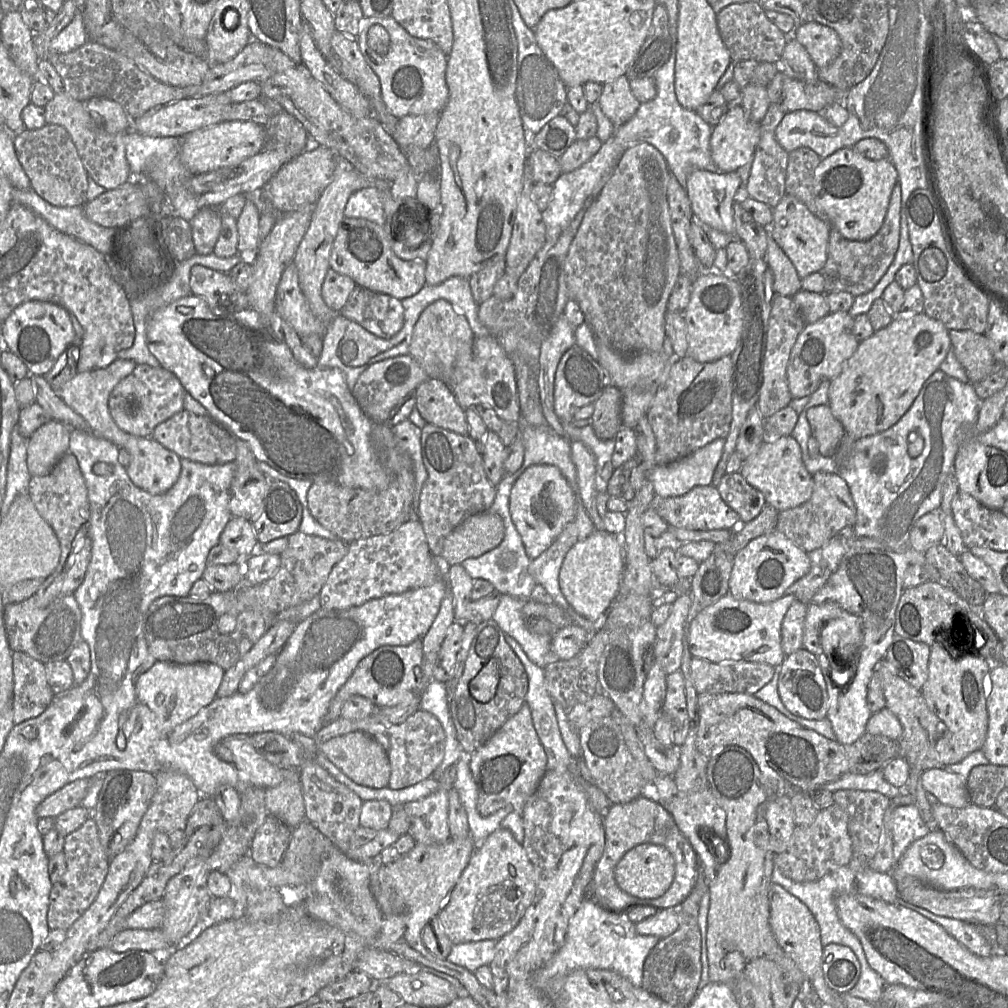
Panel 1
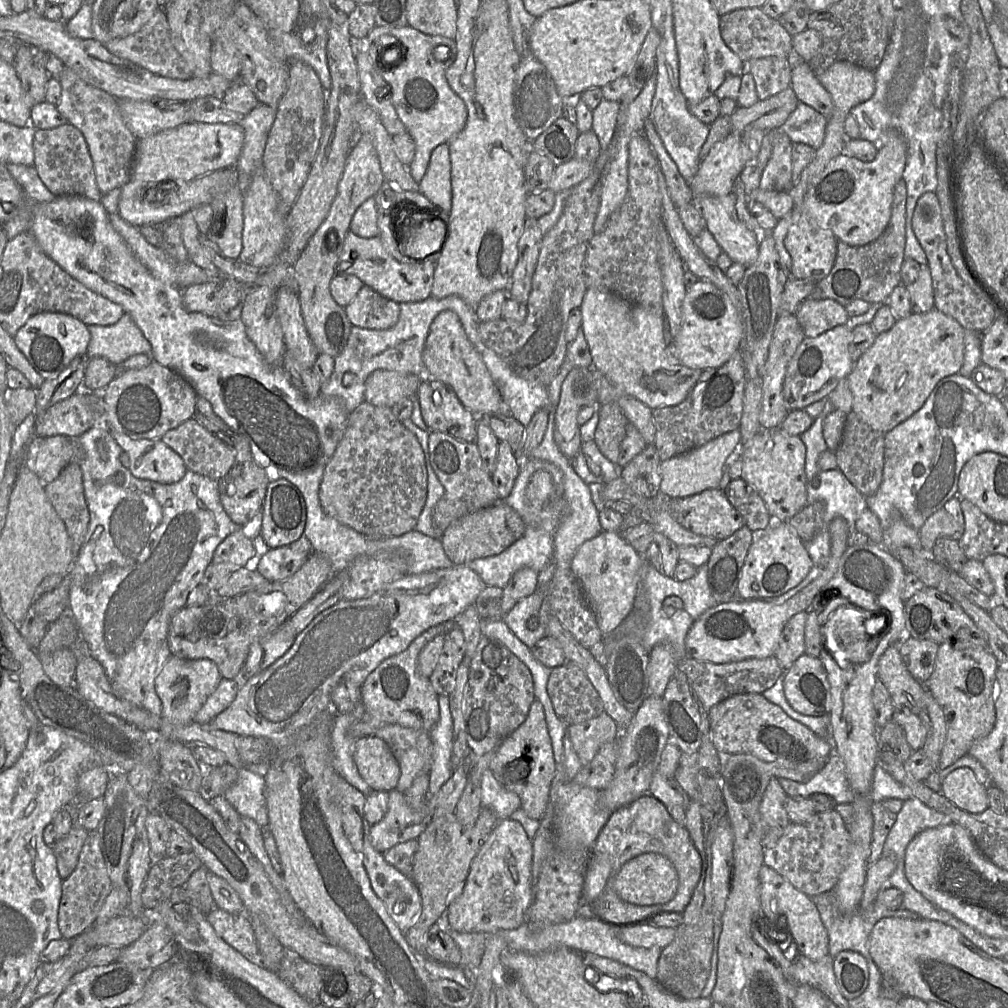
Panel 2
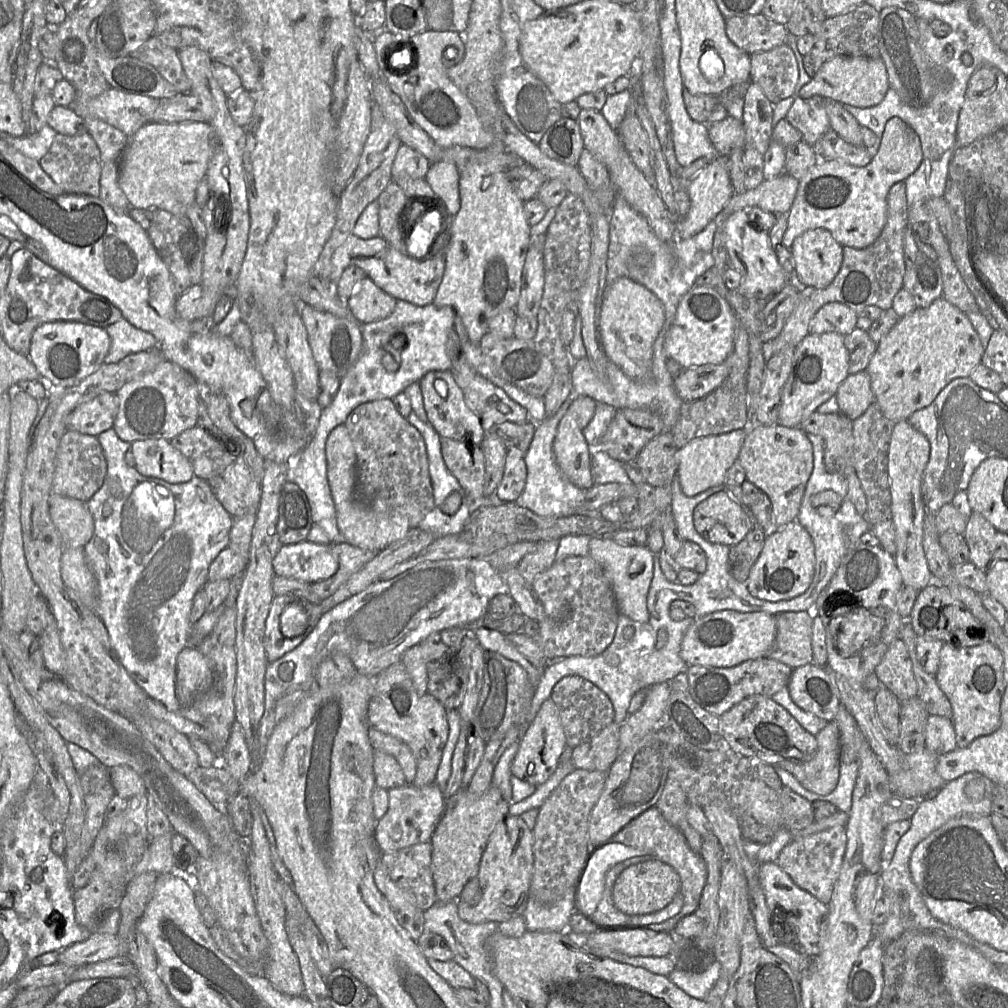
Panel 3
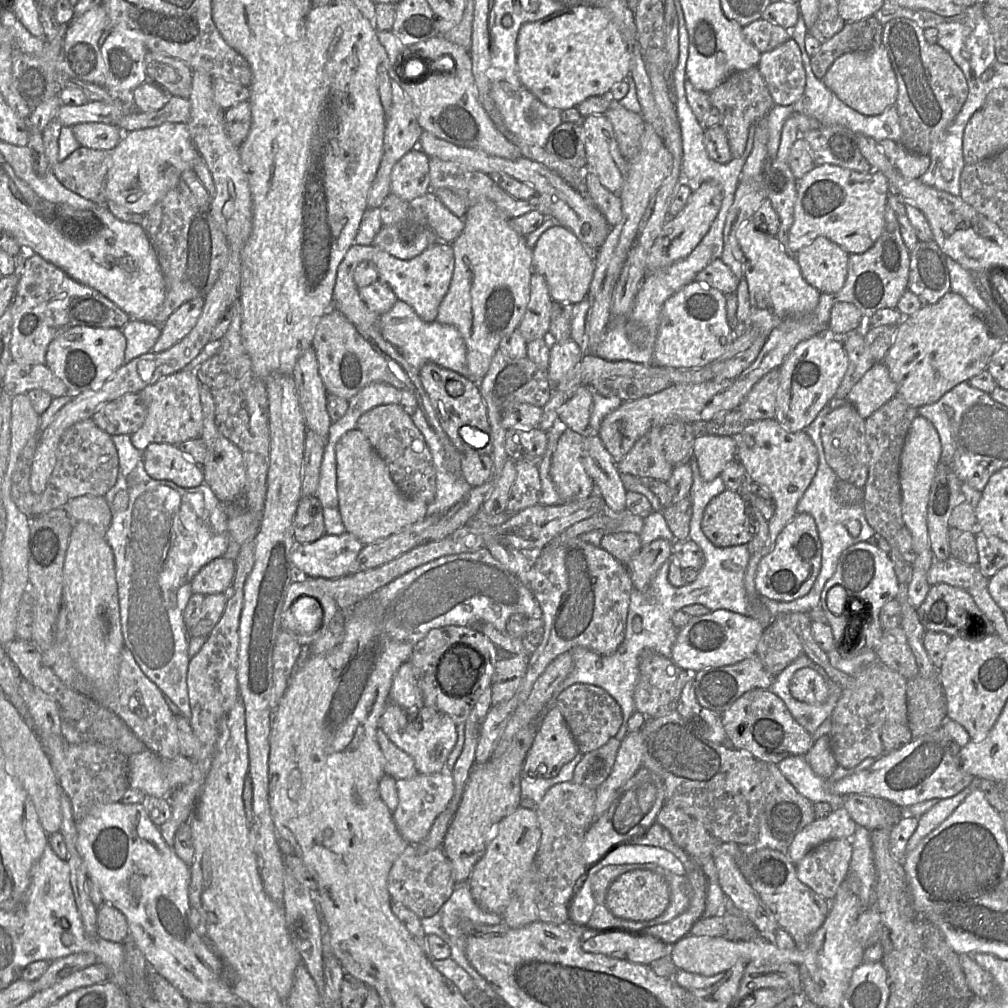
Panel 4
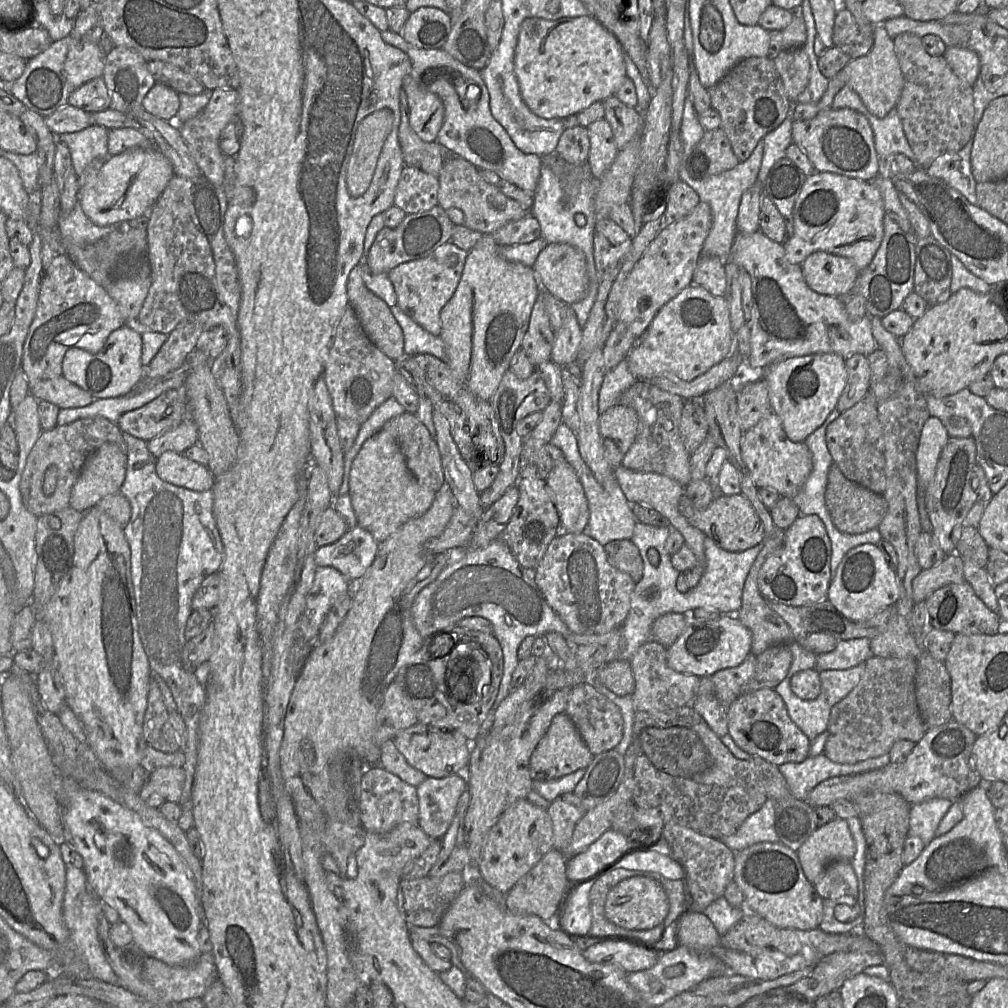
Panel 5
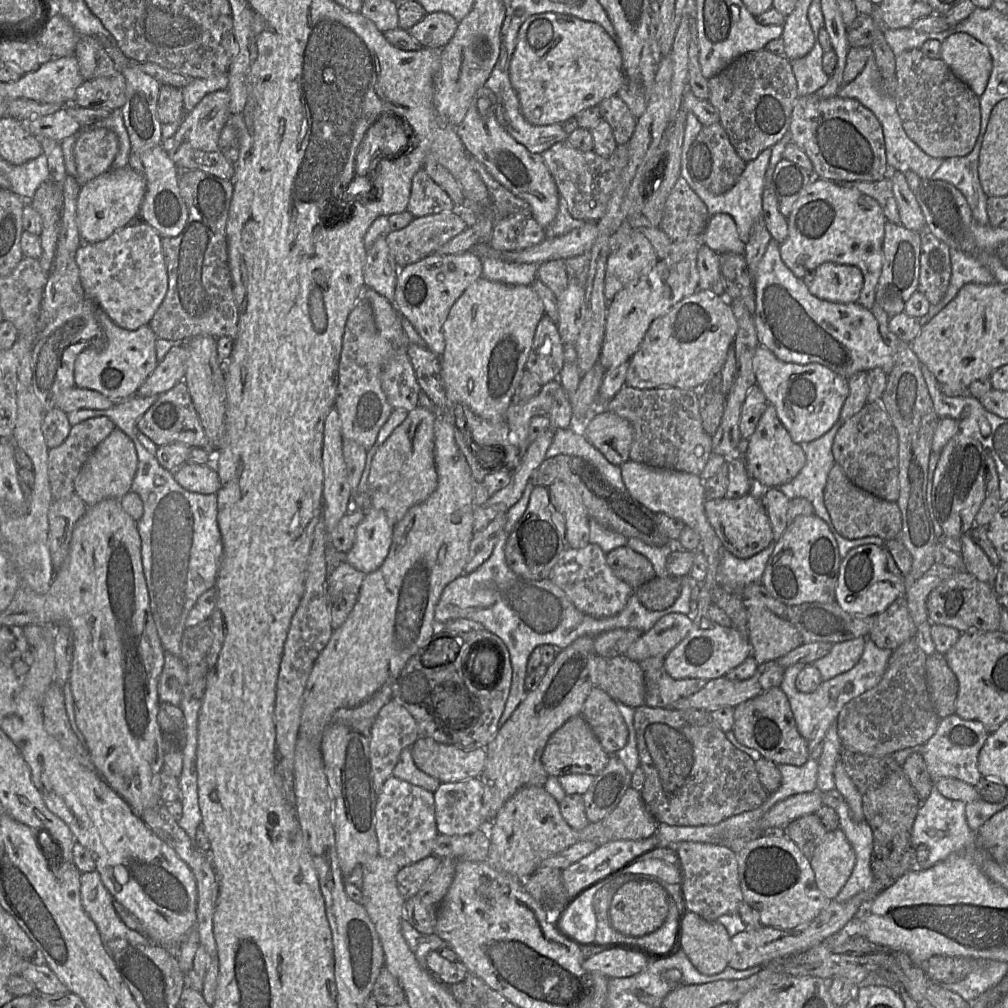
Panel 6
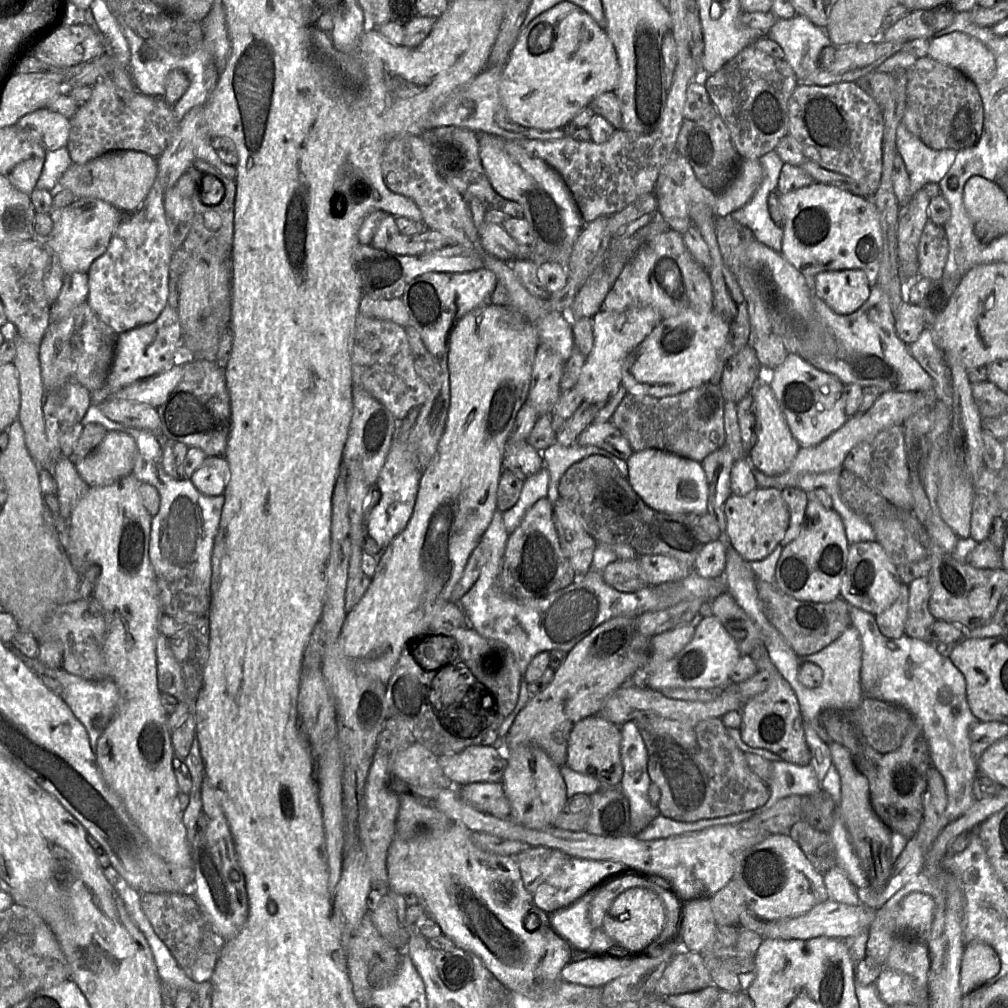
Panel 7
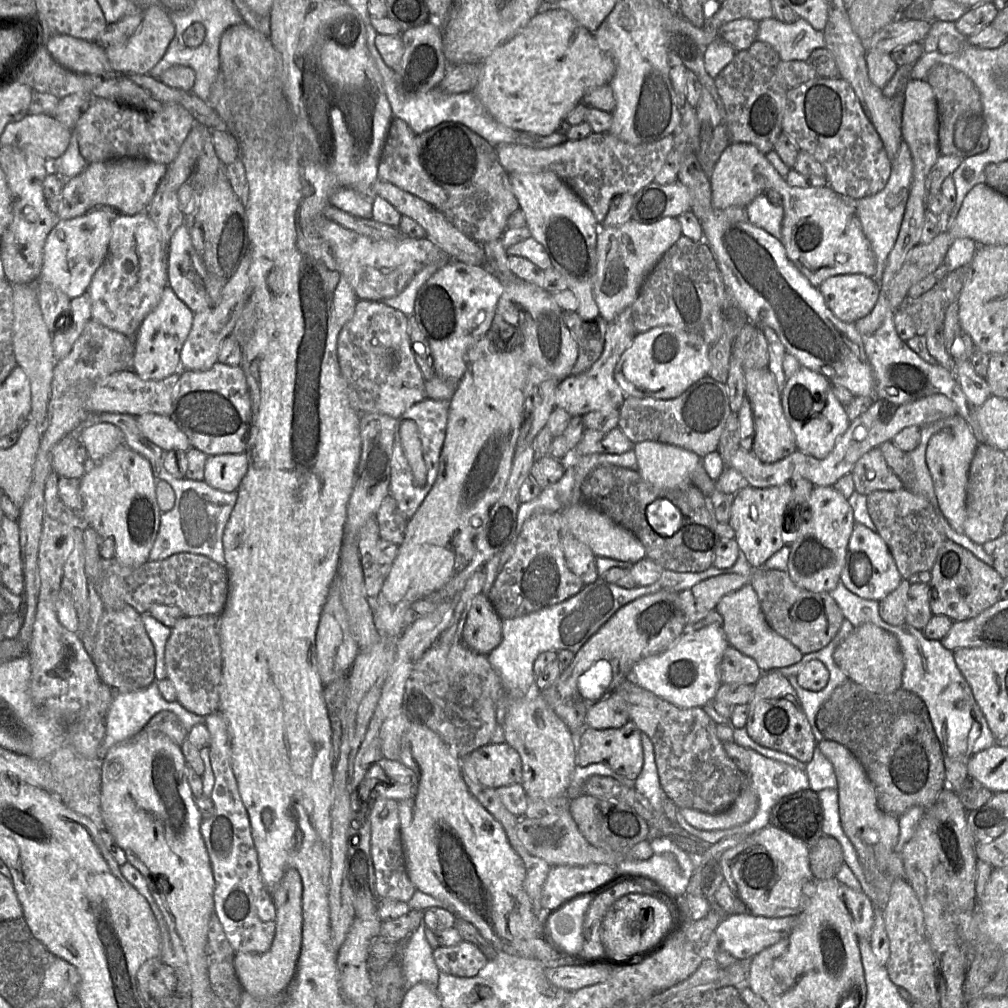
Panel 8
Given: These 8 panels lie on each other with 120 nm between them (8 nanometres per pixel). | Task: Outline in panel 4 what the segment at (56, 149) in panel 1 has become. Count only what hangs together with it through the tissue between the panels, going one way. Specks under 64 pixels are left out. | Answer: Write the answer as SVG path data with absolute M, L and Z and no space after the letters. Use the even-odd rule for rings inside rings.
M80 146L66 159L51 166L55 177L69 190L97 203L106 203L104 184L110 164L110 151Z

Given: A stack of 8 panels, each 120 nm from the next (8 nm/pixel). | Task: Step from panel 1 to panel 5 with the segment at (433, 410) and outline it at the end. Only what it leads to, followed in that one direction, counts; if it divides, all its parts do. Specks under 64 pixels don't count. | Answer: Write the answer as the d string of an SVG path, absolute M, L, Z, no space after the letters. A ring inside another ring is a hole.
M417 354L405 357L404 365L420 381L425 396L433 408L447 420L453 440L469 466L495 464L499 467L504 457L505 446L500 426L489 401L474 395L456 379L446 361L433 355Z

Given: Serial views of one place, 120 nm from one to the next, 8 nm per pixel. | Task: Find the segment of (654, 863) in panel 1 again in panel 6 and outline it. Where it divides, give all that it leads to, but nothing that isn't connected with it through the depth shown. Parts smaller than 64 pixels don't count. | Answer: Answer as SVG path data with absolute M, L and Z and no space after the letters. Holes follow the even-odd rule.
M633 880L623 884L614 894L609 907L612 927L628 936L645 936L656 931L668 915L668 894L657 883Z

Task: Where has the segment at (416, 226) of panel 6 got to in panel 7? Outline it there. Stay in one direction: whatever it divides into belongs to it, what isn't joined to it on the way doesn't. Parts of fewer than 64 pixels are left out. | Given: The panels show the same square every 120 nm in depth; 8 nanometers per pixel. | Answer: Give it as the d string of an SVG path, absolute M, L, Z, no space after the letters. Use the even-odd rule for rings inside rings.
M483 223L478 228L480 244L485 253L504 261L526 259L532 246L516 242L501 225Z

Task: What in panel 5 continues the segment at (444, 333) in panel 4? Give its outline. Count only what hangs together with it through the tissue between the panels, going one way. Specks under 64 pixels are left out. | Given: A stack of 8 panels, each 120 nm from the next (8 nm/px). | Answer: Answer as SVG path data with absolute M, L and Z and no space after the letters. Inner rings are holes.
M396 304L390 307L391 313L402 329L405 357L417 354L430 354L446 361L446 350L441 336L435 336L422 328Z

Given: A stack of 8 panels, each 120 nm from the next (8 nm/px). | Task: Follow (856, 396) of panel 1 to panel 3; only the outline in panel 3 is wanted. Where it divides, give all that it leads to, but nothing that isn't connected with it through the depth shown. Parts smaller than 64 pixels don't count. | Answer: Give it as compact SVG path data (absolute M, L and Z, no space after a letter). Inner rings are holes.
M943 297L930 306L916 308L877 344L866 368L875 403L894 422L907 420L915 411L930 405L955 378L969 377L982 363L985 347L969 317Z

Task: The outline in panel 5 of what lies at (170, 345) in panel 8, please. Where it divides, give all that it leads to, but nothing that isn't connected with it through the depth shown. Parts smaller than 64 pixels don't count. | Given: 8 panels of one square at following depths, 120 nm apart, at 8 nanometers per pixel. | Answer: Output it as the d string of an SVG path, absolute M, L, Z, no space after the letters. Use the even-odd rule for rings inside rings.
M125 325L108 336L99 352L77 346L69 347L62 362L62 377L89 392L94 399L122 397L132 392L144 377L141 356L141 329Z

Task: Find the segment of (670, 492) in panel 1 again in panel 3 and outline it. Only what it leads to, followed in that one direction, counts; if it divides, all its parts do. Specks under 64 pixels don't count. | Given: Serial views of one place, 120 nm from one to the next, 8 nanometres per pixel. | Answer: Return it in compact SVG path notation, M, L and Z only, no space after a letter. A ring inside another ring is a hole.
M739 429L729 433L696 438L679 449L675 458L678 463L677 479L682 492L688 497L694 497L711 487L726 484L727 472L738 460L746 434L745 430Z

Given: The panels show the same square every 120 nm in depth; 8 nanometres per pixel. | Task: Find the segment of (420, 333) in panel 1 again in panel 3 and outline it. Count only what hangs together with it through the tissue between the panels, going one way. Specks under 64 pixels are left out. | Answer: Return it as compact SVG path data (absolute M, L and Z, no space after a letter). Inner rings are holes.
M455 329L448 331L446 351L451 360L451 373L464 394L466 404L474 411L486 425L513 422L525 424L530 422L527 410L512 400L500 387L476 372L464 359L461 341Z

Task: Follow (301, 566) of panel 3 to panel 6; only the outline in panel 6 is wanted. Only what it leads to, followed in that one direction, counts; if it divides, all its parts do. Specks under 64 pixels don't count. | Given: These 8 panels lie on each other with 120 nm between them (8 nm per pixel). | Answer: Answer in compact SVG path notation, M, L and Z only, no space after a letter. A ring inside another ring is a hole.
M369 507L356 528L354 545L341 554L346 561L365 575L376 570L388 555L394 525L381 510Z

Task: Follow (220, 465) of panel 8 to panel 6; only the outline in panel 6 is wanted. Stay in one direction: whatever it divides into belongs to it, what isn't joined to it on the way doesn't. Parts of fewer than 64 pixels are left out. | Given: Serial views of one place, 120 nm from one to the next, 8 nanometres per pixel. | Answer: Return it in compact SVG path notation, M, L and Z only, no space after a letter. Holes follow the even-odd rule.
M185 463L174 471L174 478L189 492L216 494L220 488L218 472L206 464Z

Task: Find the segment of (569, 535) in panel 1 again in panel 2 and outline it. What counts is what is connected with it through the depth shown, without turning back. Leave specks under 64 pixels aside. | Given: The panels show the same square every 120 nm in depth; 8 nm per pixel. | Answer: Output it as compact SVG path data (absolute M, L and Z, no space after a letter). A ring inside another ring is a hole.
M542 461L522 464L510 495L504 500L525 521L526 531L524 535L503 552L494 556L479 558L467 564L469 568L480 576L486 585L504 588L519 569L529 567L539 573L553 561L554 535L562 519L567 514L567 502L564 500L564 494L559 497L555 504L554 501L550 501L549 505L539 514L532 514L532 508L525 499L525 490L530 477L537 470L542 470L545 464Z

